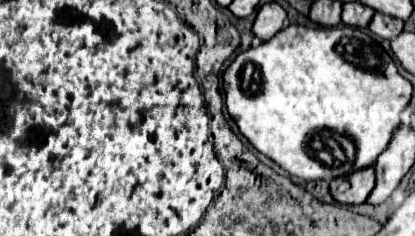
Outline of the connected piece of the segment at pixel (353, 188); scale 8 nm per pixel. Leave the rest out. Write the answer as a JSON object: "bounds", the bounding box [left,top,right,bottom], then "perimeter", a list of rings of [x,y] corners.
{"bounds":[332,167,374,205],"perimeter":[[[368,167],[368,171],[356,171],[348,181],[348,189],[340,191],[338,187],[344,183],[342,179],[332,183],[332,197],[342,205],[362,205],[370,191],[374,189],[374,167]]]}

